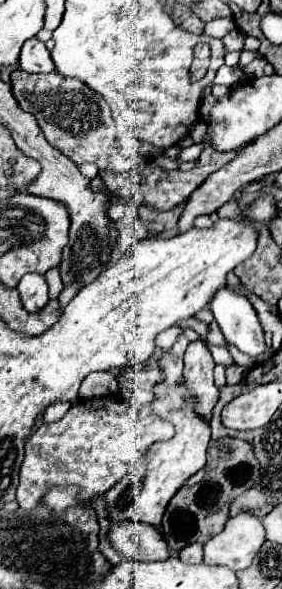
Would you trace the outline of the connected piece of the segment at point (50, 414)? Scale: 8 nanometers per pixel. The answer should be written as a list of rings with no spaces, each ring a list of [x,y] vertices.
[[[55,403],[53,406],[49,406],[47,410],[45,410],[43,414],[43,422],[44,423],[51,423],[60,420],[66,412],[71,407],[71,403]]]

